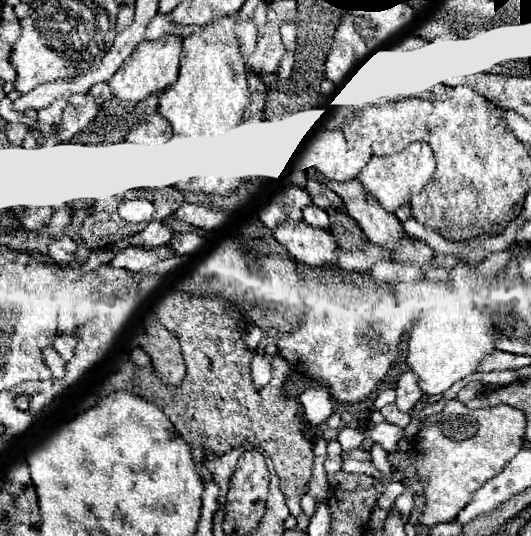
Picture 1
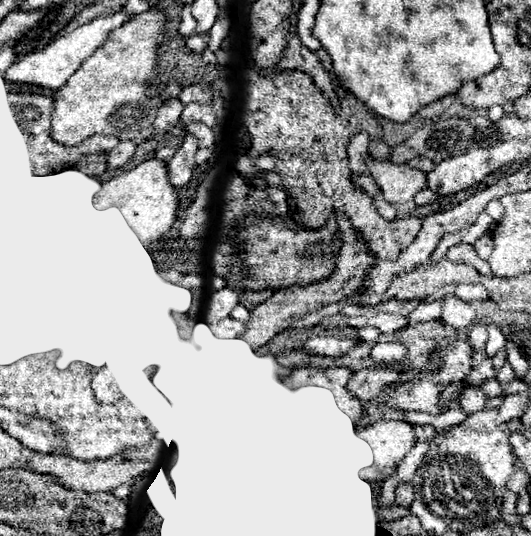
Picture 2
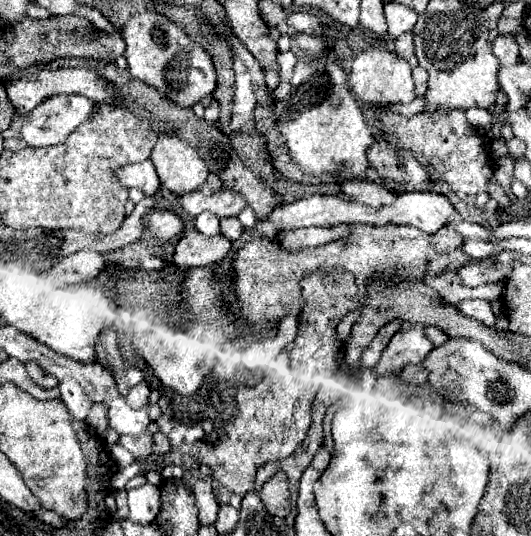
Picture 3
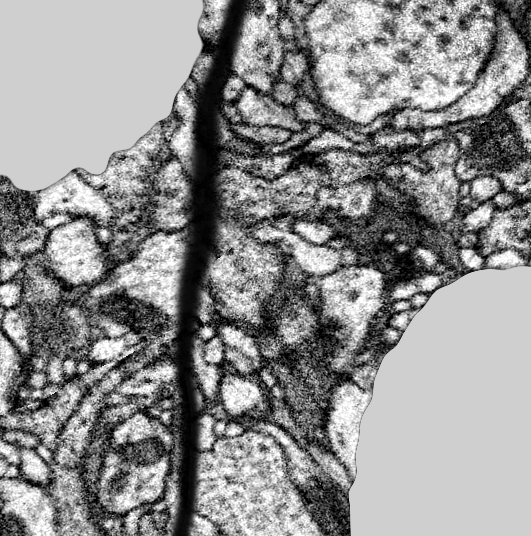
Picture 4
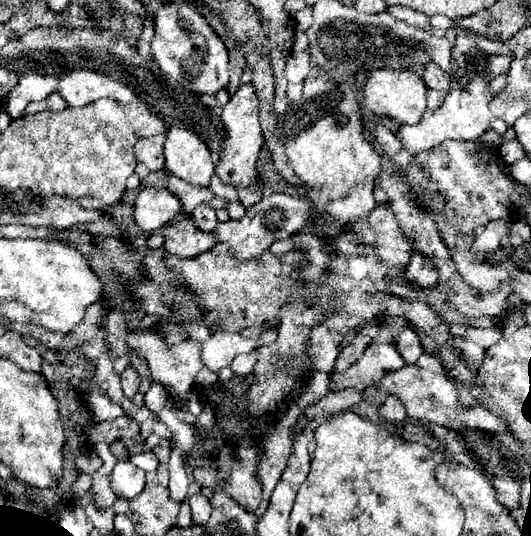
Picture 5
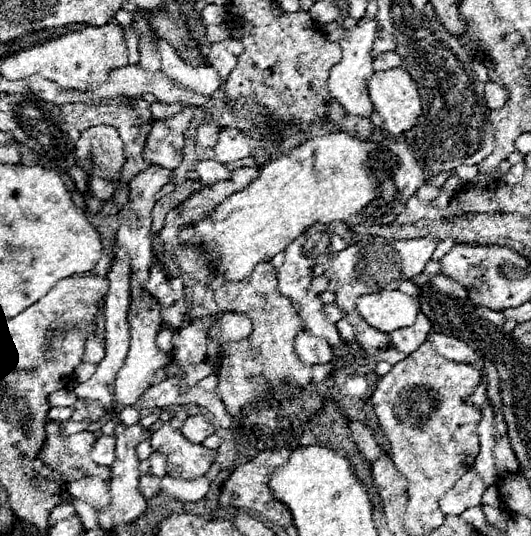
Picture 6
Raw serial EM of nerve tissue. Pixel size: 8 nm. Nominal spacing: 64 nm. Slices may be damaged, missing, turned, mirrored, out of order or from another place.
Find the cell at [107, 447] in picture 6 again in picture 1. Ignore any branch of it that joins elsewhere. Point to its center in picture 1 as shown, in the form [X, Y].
[395, 531]

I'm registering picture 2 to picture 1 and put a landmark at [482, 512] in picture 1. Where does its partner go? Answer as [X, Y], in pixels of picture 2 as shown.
[109, 19]

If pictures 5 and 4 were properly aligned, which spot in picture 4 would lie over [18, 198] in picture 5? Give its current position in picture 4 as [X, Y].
[323, 516]

